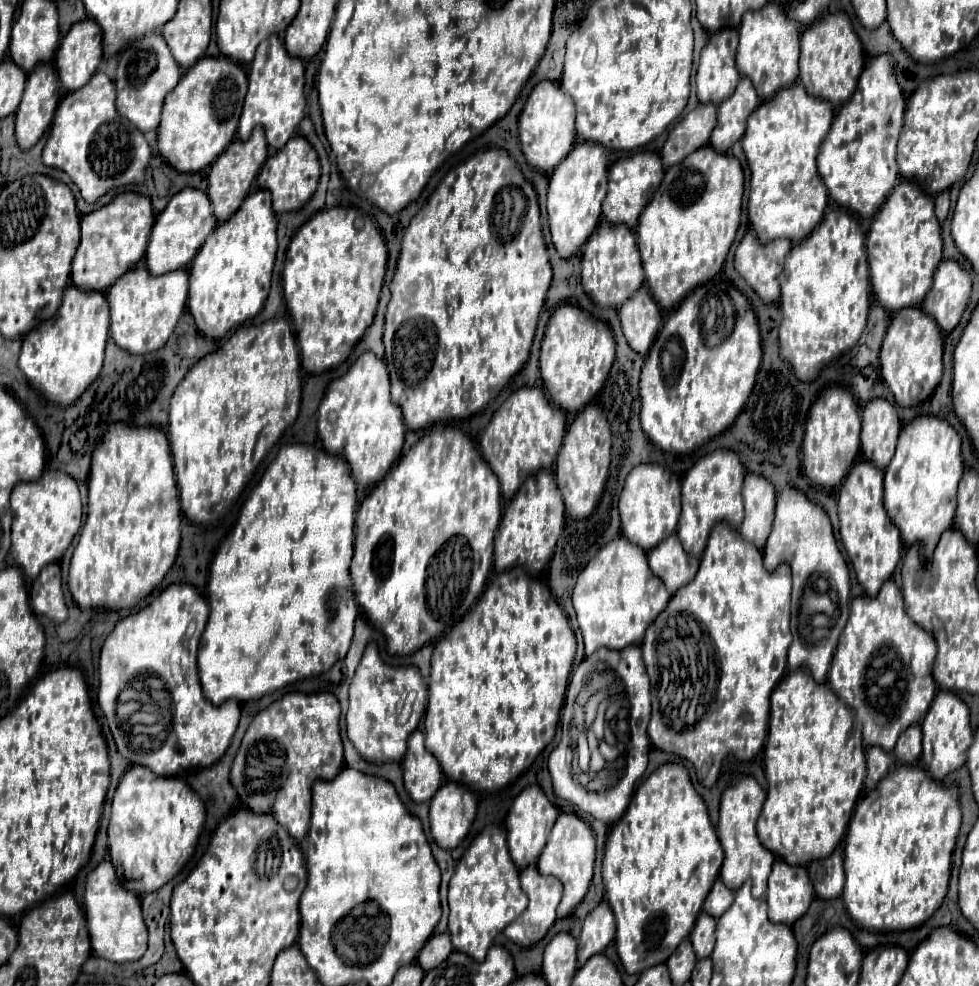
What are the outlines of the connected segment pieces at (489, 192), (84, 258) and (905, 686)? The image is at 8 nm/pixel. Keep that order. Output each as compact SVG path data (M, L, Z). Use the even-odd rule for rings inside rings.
M487 149L477 153L465 167L455 169L447 173L447 177L439 183L439 187L433 191L431 199L425 207L419 209L419 213L411 219L403 243L401 243L401 255L397 261L397 269L391 281L391 301L387 305L385 315L385 331L383 331L383 345L385 345L385 365L391 375L391 399L395 405L403 411L403 421L411 431L429 429L435 423L441 421L459 421L475 415L481 411L491 399L495 399L509 379L527 363L529 351L533 345L537 321L545 303L547 289L551 285L551 265L549 255L545 249L543 233L541 233L541 221L539 221L539 203L537 193L529 181L523 179L521 171L515 167L515 161L507 155L507 151L501 149ZM499 211L499 229L495 227L495 213Z
M117 195L109 205L81 217L81 245L73 257L71 281L81 291L105 291L125 271L133 269L143 257L149 243L155 213L151 199L143 195Z
M887 581L877 597L861 595L851 601L849 621L839 637L827 683L829 687L833 687L833 691L837 691L837 695L841 695L841 699L845 699L845 703L849 703L849 707L853 707L853 711L857 711L863 723L863 741L867 747L875 745L883 751L893 751L901 731L905 731L913 723L921 723L935 697L935 679L931 675L935 653L937 645L933 635L917 627L917 623L907 617L903 595L893 581Z

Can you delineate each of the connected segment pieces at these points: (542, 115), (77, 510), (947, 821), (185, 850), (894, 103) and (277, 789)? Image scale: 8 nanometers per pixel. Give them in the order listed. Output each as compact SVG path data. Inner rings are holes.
M541 81L519 117L519 145L529 167L551 173L575 145L575 107L557 81Z
M49 469L39 481L17 483L11 493L11 557L29 579L35 579L45 565L61 561L65 549L81 527L81 509L77 483L63 471Z
M897 765L881 783L875 791L867 793L855 807L853 819L849 823L847 829L847 837L845 837L845 849L843 849L843 859L845 859L845 875L847 875L847 883L843 889L843 903L845 909L849 913L849 917L863 929L867 931L909 931L909 929L917 929L919 925L923 925L943 903L945 895L947 895L947 883L949 883L949 875L951 875L951 855L955 849L955 839L959 833L959 825L961 825L961 809L959 809L959 799L957 799L957 787L945 787L939 785L935 781L931 781L931 777L927 775L925 769L921 769L919 765Z
M131 767L117 785L109 821L109 857L127 891L153 893L167 885L195 853L205 825L205 803L177 777L153 775L147 767Z
M879 55L865 65L857 91L851 101L837 111L831 131L819 149L819 175L835 203L859 213L863 219L873 217L877 207L885 203L889 191L899 181L895 147L903 127L903 117L905 97L895 79L893 61L889 55Z
M330 692L311 693L308 695L306 693L287 693L283 699L271 703L265 711L261 711L261 713L251 721L251 725L249 725L249 729L247 729L243 741L241 741L241 747L239 747L239 751L237 751L237 755L235 755L233 767L231 767L231 785L235 787L235 791L237 791L237 795L239 795L241 807L243 807L243 809L249 809L249 811L253 811L253 813L271 813L271 815L277 819L277 823L281 823L281 825L289 831L289 835L301 843L301 841L305 839L307 831L309 831L309 819L311 819L311 785L313 785L313 781L315 781L315 779L327 779L327 781L329 781L329 779L333 779L333 777L341 771L341 767L343 767L343 743L341 743L341 731L339 731L339 715L341 715L341 711L339 711L339 701L337 701L337 697L331 695Z

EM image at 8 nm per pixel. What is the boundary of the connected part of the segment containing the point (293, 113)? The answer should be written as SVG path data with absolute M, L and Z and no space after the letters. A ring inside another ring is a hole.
M277 35L265 39L255 59L249 67L249 91L243 105L243 115L239 121L239 139L249 139L251 131L261 125L265 129L265 137L271 149L279 151L297 131L299 121L305 115L307 97L305 97L305 67L301 59L289 57L283 47L283 41Z

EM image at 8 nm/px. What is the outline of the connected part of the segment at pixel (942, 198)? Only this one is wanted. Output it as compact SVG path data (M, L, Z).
M943 191L935 197L935 215L937 215L939 223L943 223L947 219L947 213L949 213L949 193Z

